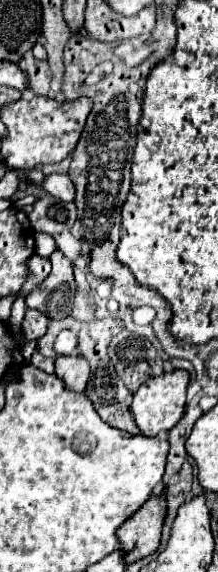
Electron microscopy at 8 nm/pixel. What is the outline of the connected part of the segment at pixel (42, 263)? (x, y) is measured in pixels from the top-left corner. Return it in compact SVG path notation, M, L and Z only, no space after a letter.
M37 254L31 257L27 265L29 278L25 282L26 286L23 286L20 290L20 294L23 296L27 296L34 288L39 286L51 272L50 261L47 258L37 256Z

